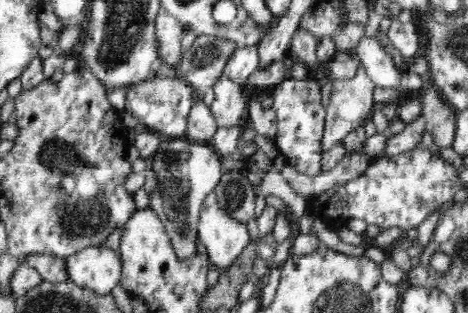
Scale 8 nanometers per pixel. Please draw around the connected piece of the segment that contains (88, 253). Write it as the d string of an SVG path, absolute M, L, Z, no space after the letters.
M106 243L87 246L81 252L68 256L65 261L68 280L93 293L110 294L120 282L120 253L111 250Z

